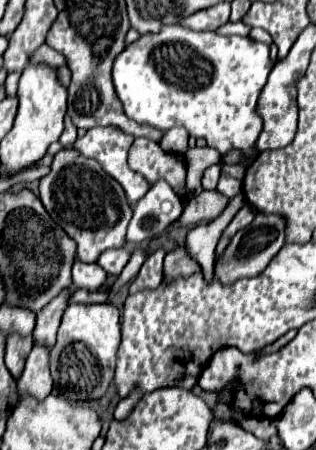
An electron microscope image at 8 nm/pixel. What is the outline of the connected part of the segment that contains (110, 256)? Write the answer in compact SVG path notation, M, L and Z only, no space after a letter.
M108 249L108 251L104 251L104 255L100 255L98 265L108 275L118 277L122 273L122 269L126 267L128 261L130 261L130 251L126 251L126 249Z

